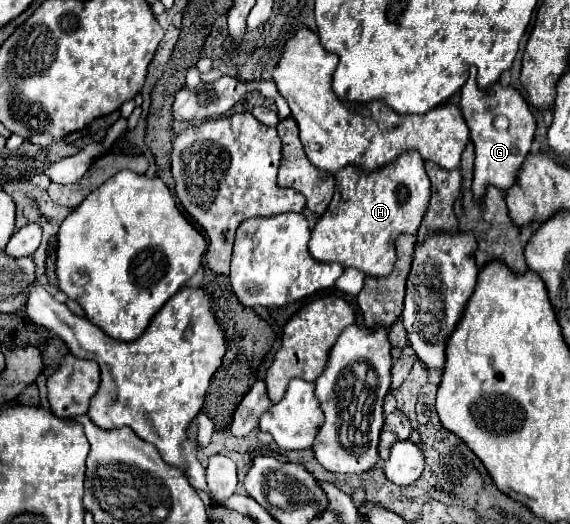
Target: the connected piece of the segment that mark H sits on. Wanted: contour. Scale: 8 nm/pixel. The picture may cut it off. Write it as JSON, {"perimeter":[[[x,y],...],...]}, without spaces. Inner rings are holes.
{"perimeter":[[[404,152],[396,156],[390,164],[366,172],[354,164],[348,164],[336,172],[336,192],[326,212],[318,218],[312,228],[312,238],[308,242],[310,254],[314,260],[322,262],[338,262],[344,268],[356,268],[368,276],[386,276],[392,270],[396,260],[394,240],[398,234],[416,234],[422,222],[422,216],[428,206],[430,196],[430,180],[424,170],[424,162],[418,152]]]}

